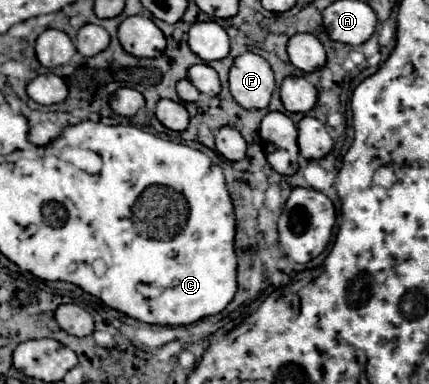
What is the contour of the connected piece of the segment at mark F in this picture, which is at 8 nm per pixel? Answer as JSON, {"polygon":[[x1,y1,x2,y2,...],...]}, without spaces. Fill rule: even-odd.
{"polygon":[[240,54,230,68,230,94,242,108,266,108,274,90,274,74,270,64,254,54]]}

